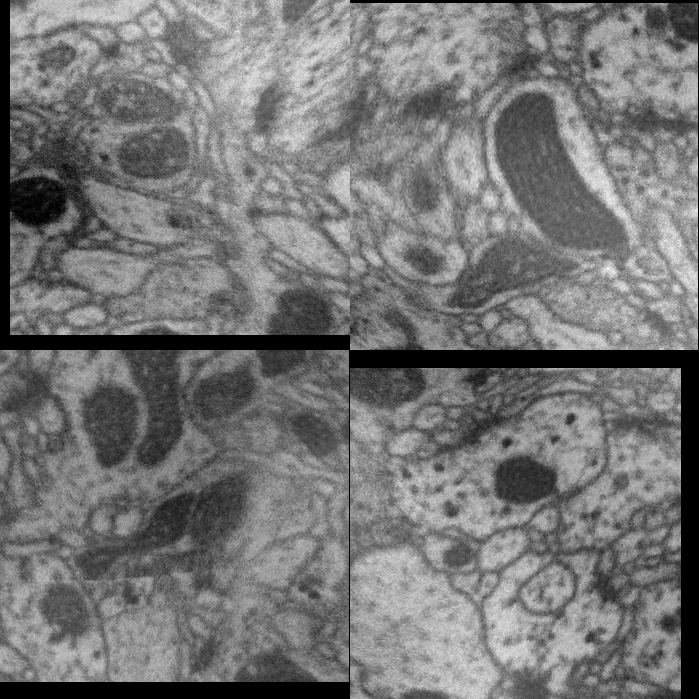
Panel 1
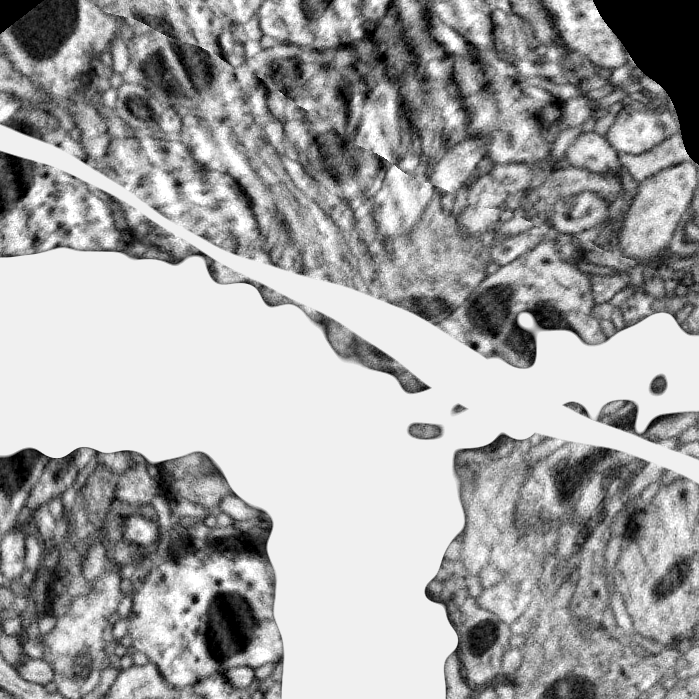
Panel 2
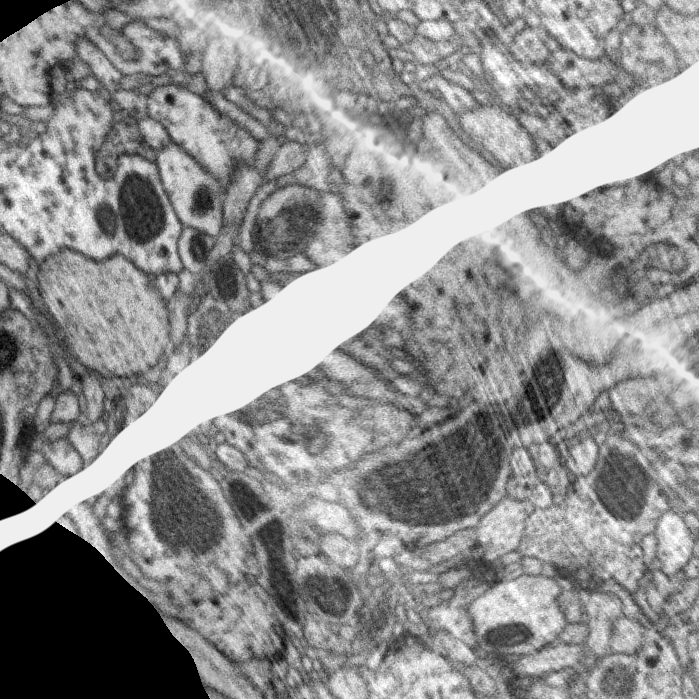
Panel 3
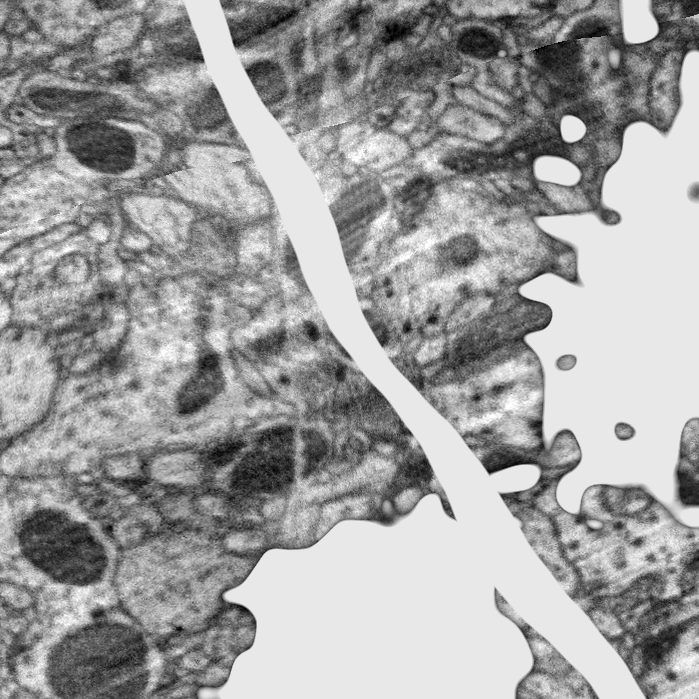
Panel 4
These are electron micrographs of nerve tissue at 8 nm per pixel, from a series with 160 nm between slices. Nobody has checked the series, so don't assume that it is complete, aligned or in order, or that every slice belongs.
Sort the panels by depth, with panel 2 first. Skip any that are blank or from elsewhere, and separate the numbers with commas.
2, 1, 4, 3

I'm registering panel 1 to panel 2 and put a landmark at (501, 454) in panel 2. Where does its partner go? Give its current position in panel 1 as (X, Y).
(212, 444)

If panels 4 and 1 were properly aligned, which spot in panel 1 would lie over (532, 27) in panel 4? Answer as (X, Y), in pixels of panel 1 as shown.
(470, 113)

